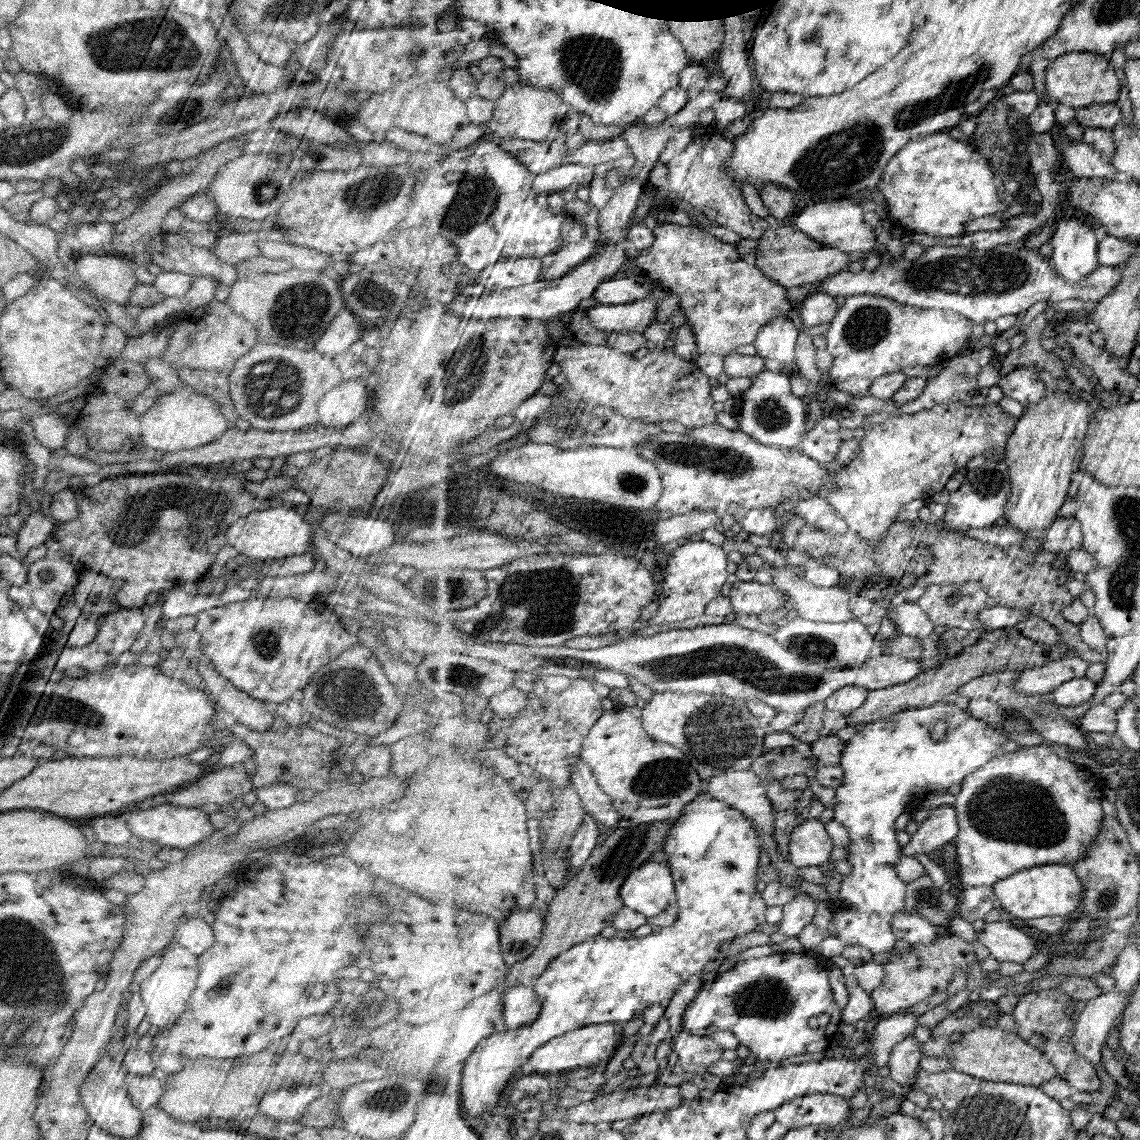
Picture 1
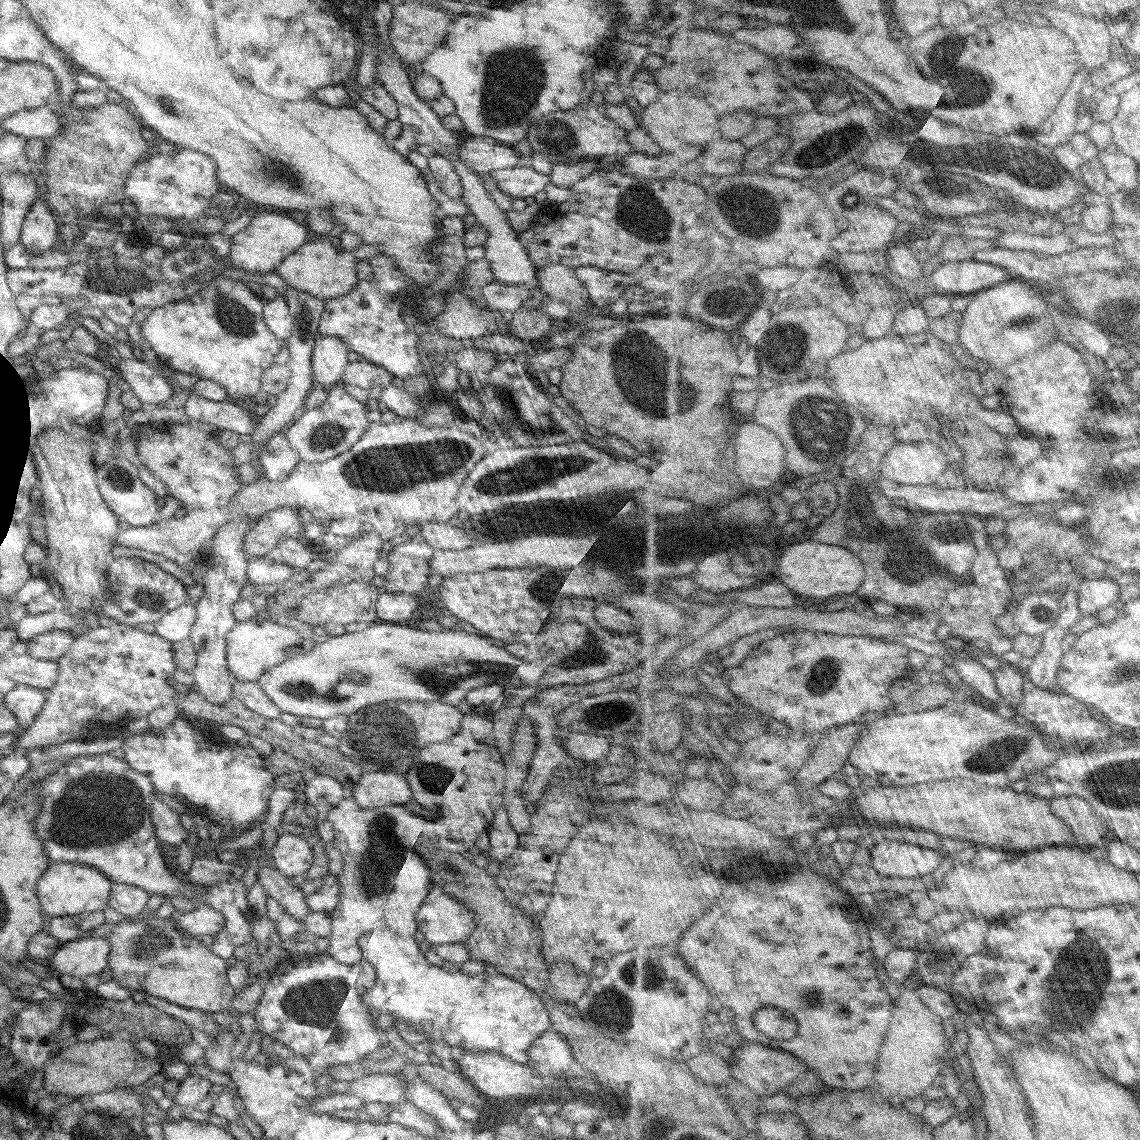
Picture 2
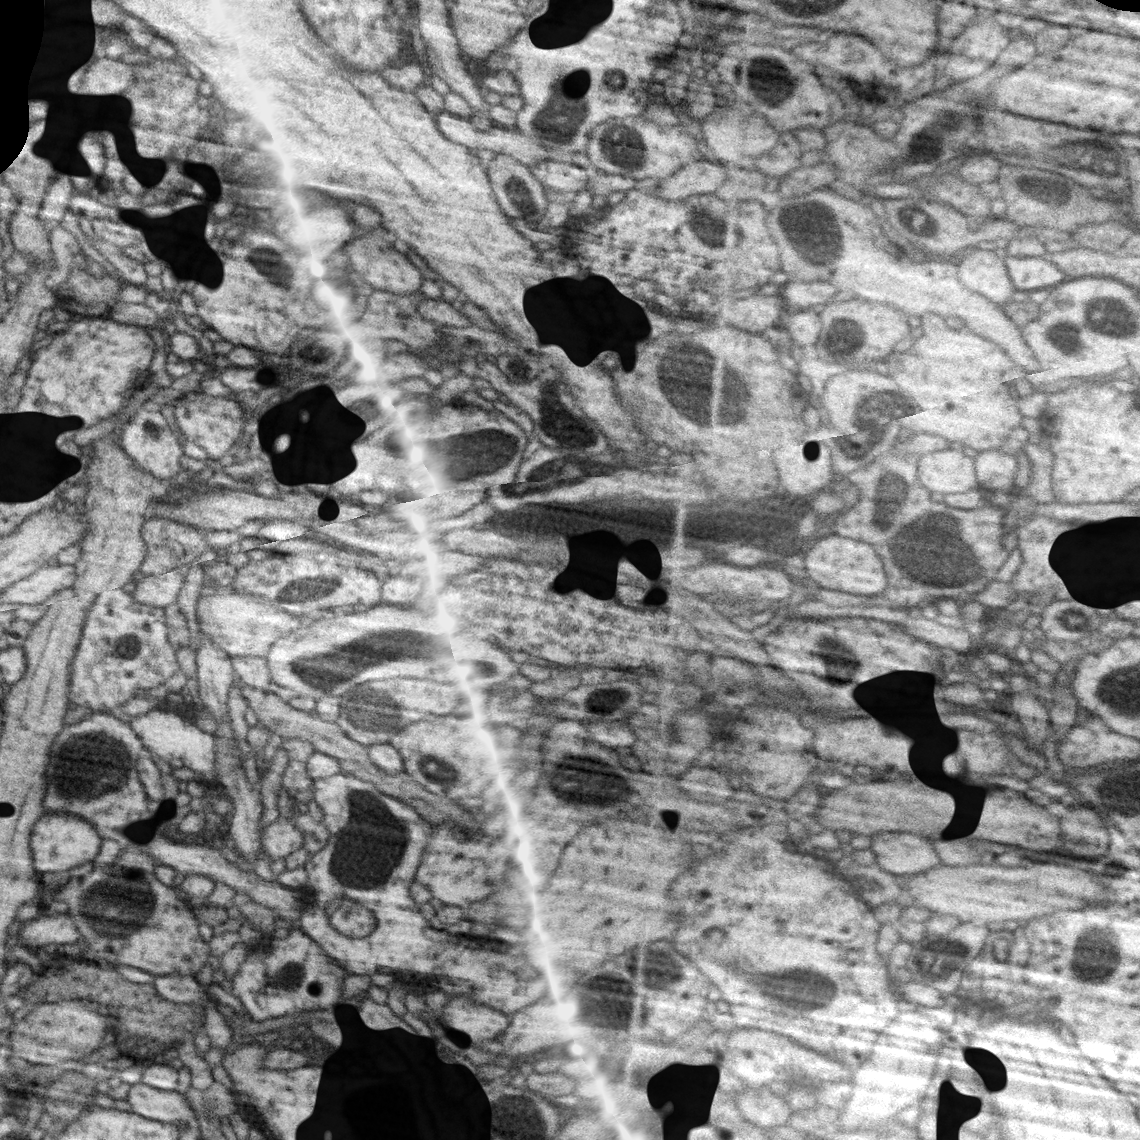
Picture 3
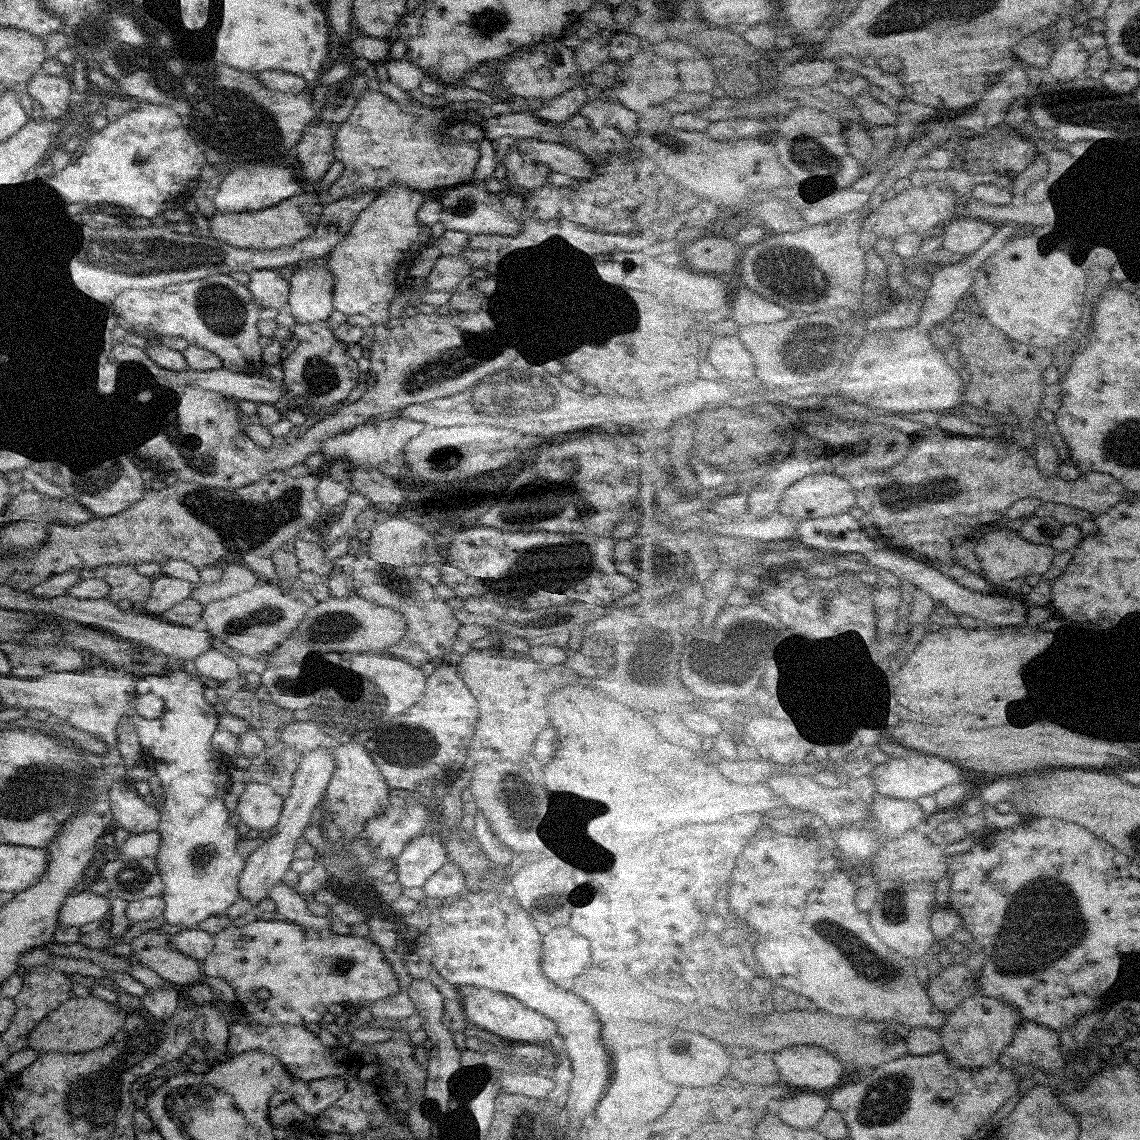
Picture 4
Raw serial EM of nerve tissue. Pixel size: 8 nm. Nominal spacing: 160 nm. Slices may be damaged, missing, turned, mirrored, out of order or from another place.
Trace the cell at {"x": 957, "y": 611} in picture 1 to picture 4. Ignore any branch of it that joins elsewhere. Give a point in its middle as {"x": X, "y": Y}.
{"x": 122, "y": 582}

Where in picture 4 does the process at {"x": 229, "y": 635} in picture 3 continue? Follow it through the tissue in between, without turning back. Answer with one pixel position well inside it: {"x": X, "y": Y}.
{"x": 252, "y": 623}

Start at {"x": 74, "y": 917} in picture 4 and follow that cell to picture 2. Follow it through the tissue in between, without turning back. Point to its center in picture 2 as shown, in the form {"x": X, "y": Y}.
{"x": 82, "y": 958}

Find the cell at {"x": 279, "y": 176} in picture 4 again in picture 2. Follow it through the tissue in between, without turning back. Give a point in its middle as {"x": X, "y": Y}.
{"x": 257, "y": 249}

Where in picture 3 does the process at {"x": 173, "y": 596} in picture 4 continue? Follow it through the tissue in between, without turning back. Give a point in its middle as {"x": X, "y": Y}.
{"x": 160, "y": 588}

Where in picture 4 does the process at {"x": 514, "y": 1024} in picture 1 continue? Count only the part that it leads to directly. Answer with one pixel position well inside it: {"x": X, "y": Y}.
{"x": 563, "y": 954}

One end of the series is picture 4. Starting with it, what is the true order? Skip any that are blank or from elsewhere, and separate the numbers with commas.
4, 1, 2, 3

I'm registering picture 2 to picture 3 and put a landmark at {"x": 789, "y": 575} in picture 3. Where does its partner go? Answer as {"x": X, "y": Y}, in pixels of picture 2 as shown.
{"x": 764, "y": 582}

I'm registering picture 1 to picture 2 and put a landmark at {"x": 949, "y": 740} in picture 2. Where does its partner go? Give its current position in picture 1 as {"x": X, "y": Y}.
{"x": 140, "y": 703}

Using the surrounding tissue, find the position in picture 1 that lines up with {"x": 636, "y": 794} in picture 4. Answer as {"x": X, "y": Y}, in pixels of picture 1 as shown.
{"x": 430, "y": 834}

